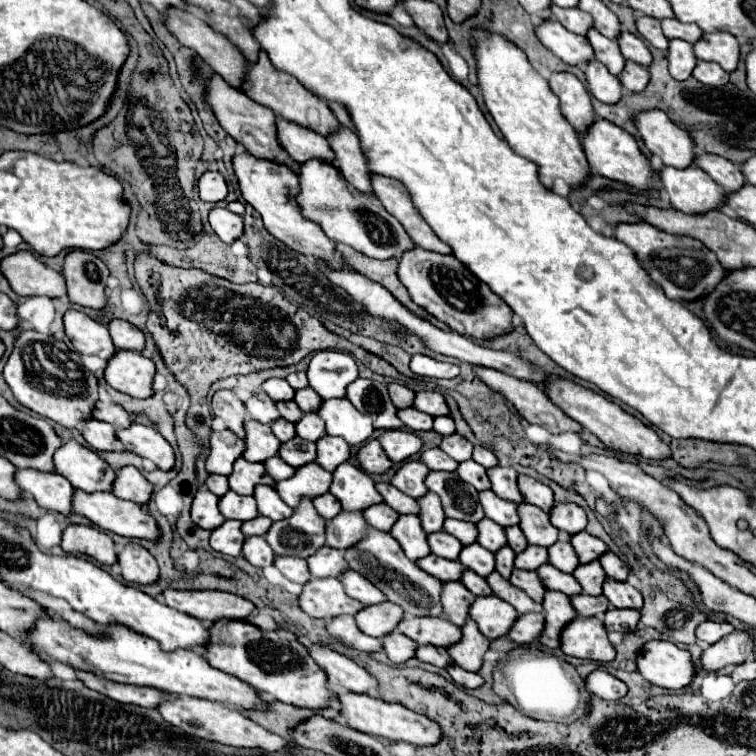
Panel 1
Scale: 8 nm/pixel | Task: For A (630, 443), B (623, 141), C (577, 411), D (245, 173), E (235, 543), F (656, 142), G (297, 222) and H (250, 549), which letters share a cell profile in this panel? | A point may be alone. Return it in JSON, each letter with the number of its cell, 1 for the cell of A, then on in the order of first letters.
{"A":1,"B":2,"C":1,"D":3,"E":4,"F":5,"G":3,"H":6}

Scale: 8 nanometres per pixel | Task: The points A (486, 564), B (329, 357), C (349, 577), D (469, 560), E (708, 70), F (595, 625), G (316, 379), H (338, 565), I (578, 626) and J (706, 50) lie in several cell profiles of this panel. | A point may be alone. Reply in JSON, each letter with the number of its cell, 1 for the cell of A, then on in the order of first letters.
{"A":1,"B":2,"C":3,"D":1,"E":4,"F":5,"G":2,"H":6,"I":5,"J":7}

